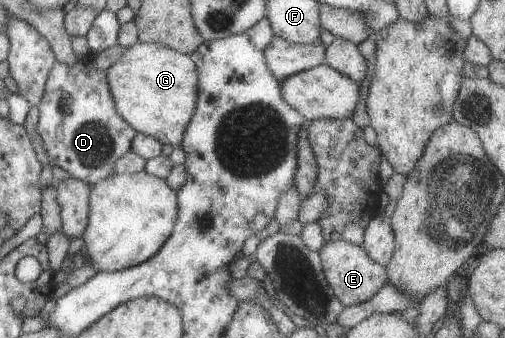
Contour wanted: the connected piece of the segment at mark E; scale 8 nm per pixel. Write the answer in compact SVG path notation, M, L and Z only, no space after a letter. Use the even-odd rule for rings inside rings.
M343 240L325 242L318 254L325 280L333 290L334 296L344 307L367 301L387 282L387 272L384 266L376 264L362 246Z

